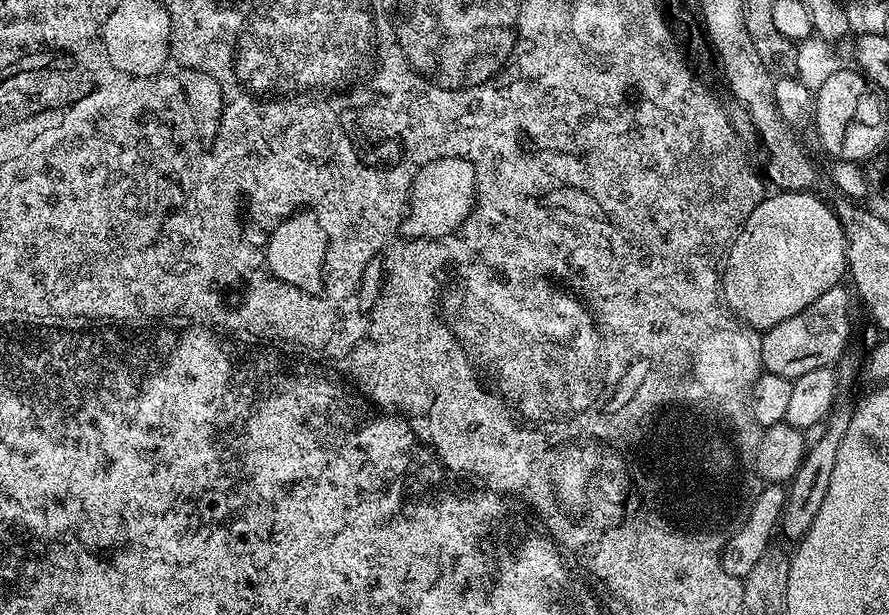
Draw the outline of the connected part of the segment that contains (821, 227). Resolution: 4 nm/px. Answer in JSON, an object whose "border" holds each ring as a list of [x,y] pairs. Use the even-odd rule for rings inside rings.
{"border":[[[777,191],[765,195],[732,241],[722,268],[722,300],[747,327],[767,330],[837,287],[847,266],[847,239],[832,209],[811,192]]]}

